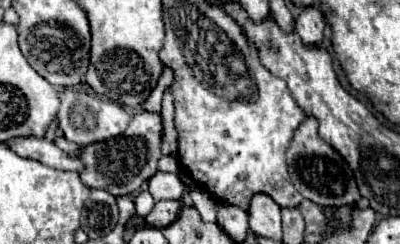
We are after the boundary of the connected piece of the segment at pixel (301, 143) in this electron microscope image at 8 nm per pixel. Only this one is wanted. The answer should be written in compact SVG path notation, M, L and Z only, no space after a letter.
M310 116L306 118L304 124L298 126L290 142L290 148L286 152L286 160L288 160L290 180L306 200L320 206L344 206L344 204L356 204L360 200L360 192L350 166L328 142L320 138L316 118Z

